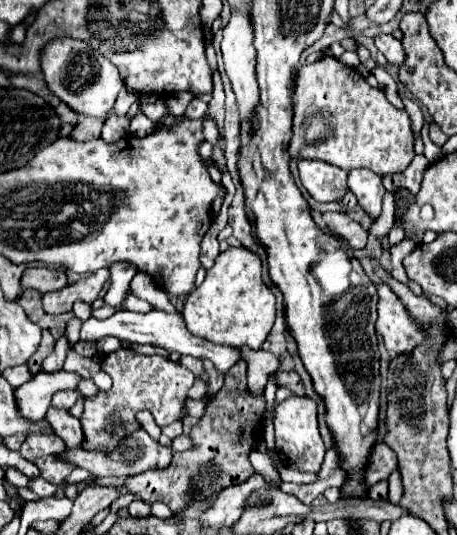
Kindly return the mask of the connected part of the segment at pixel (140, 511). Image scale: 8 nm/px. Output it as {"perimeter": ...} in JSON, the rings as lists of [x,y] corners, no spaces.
{"perimeter":[[[137,498],[137,500],[133,500],[129,504],[129,514],[137,516],[137,518],[147,518],[151,514],[151,506],[147,502],[143,502],[143,500]]]}

